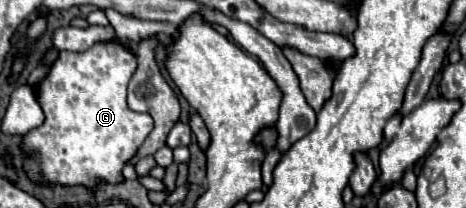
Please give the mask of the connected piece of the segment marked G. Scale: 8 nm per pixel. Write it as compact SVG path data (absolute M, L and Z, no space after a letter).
M98 42L84 52L60 52L48 76L38 84L38 102L46 114L46 120L24 138L26 150L38 150L38 160L28 160L24 164L26 172L34 180L40 180L40 174L44 174L48 182L58 184L92 186L96 180L106 180L110 184L122 180L122 166L136 154L136 150L154 128L150 114L134 112L126 104L126 86L134 70L134 54L118 42Z

